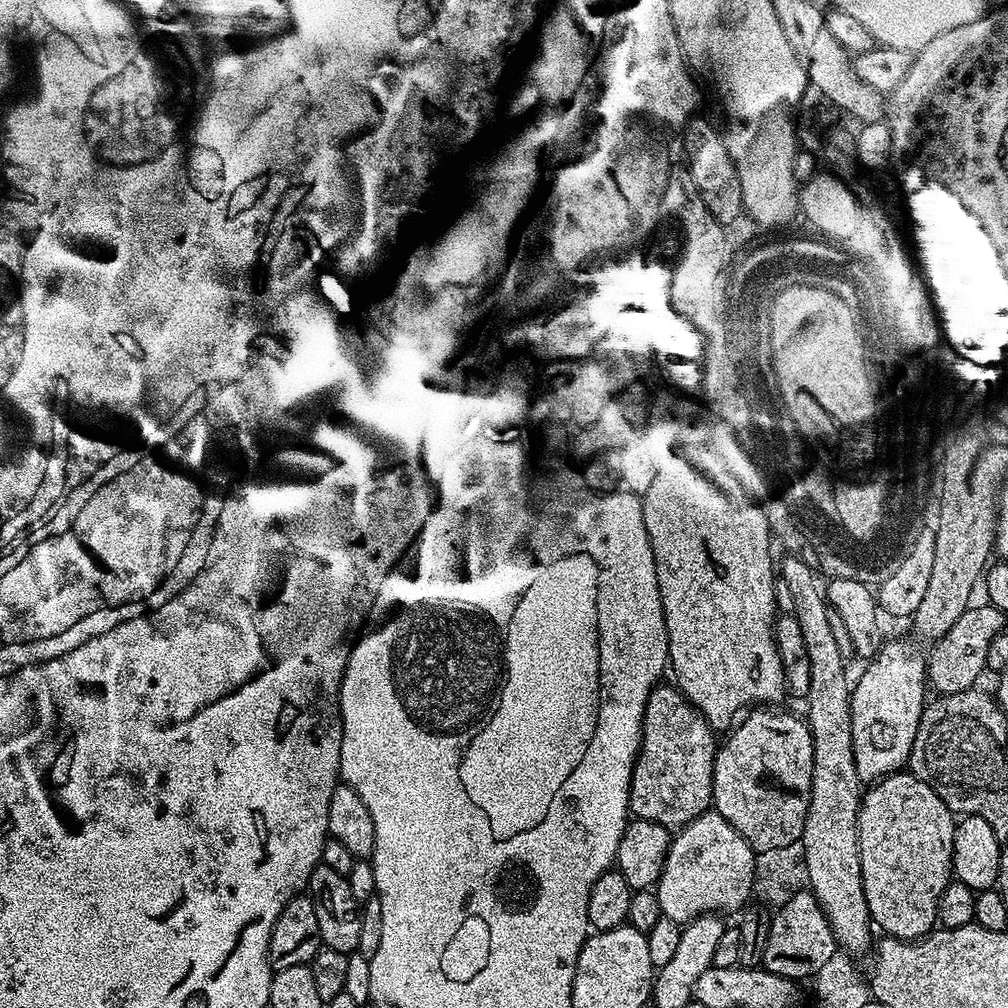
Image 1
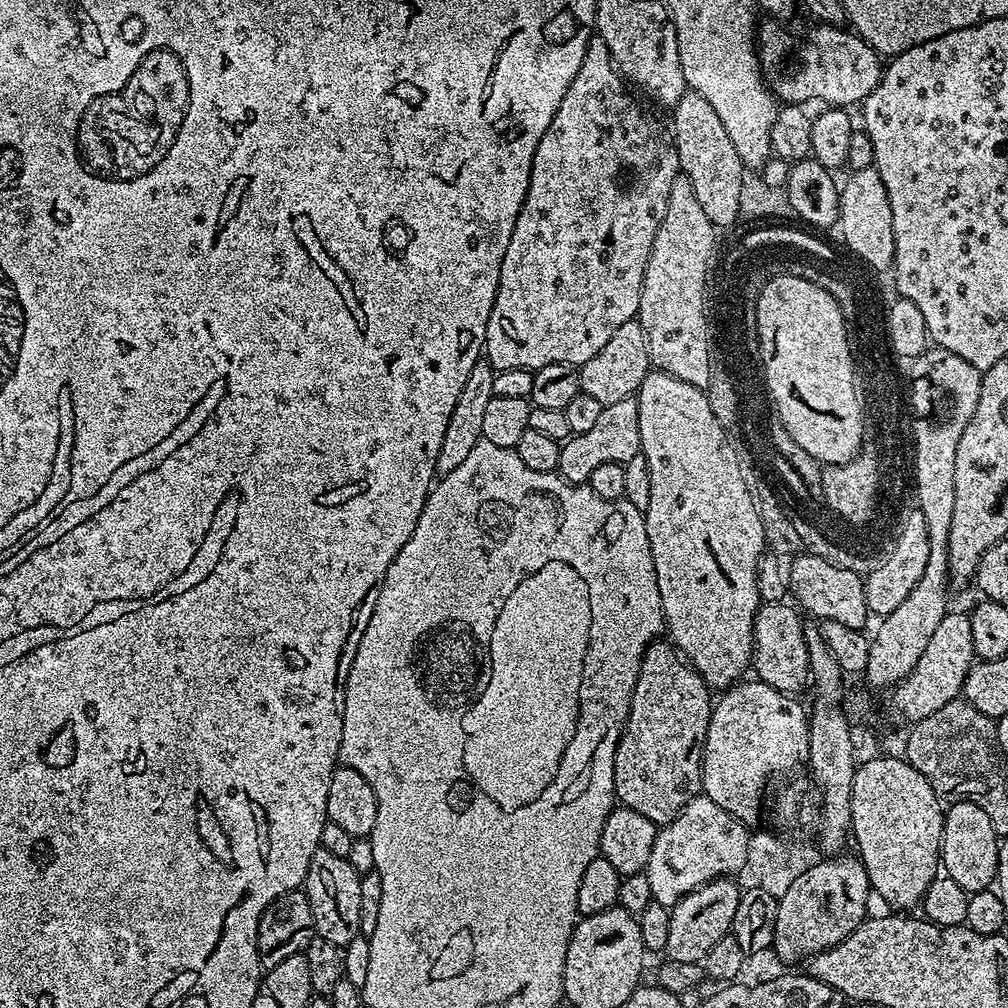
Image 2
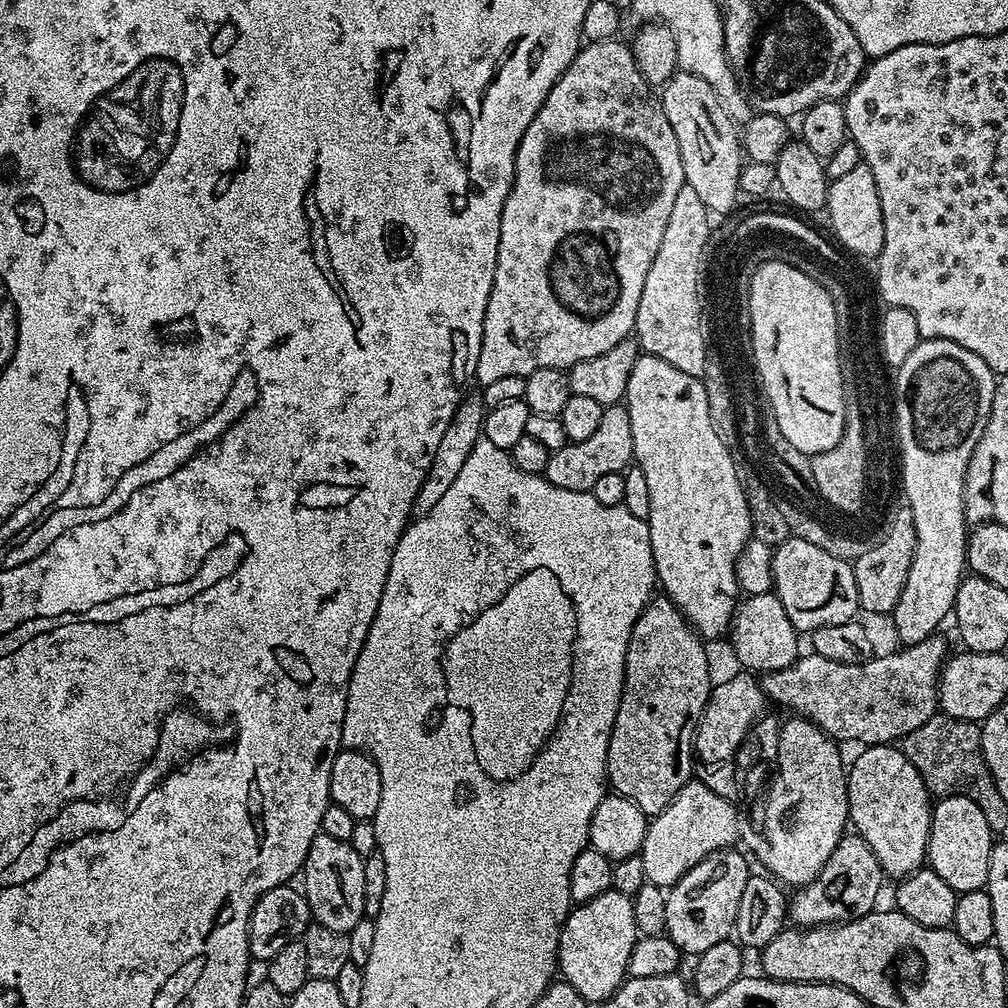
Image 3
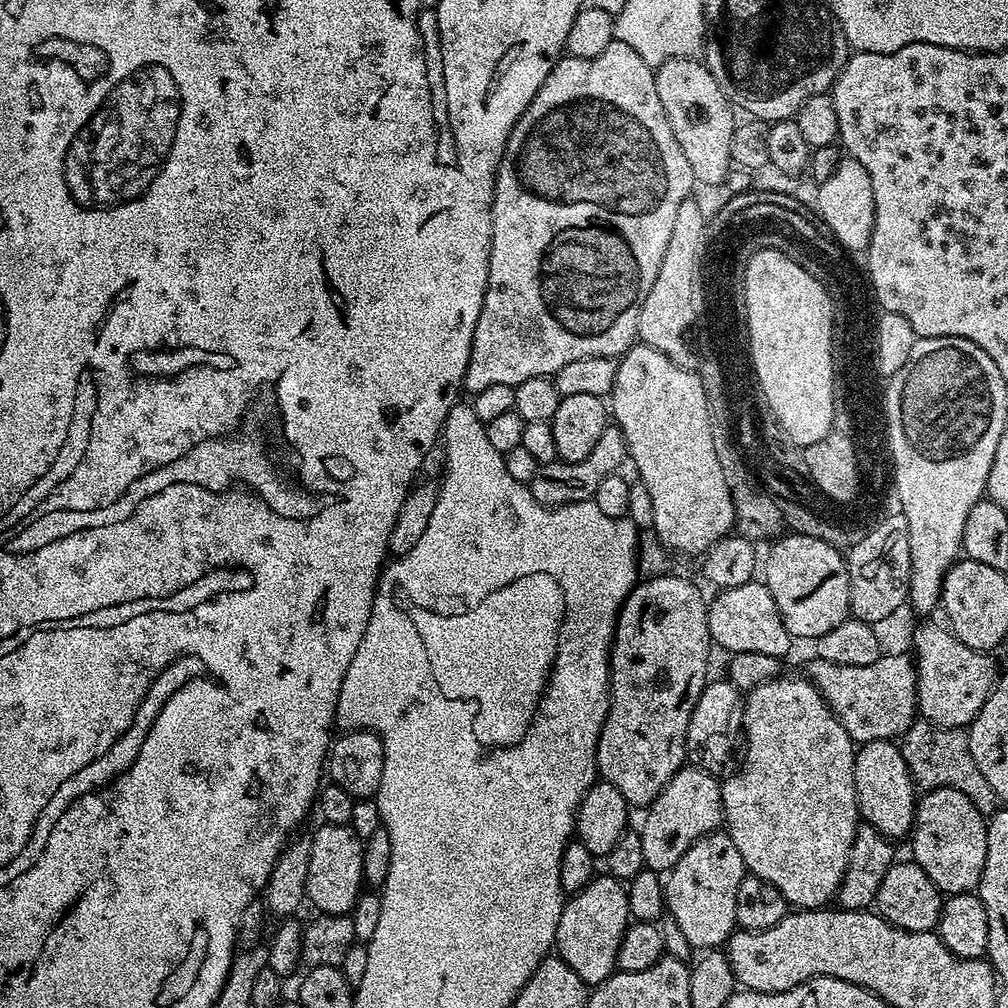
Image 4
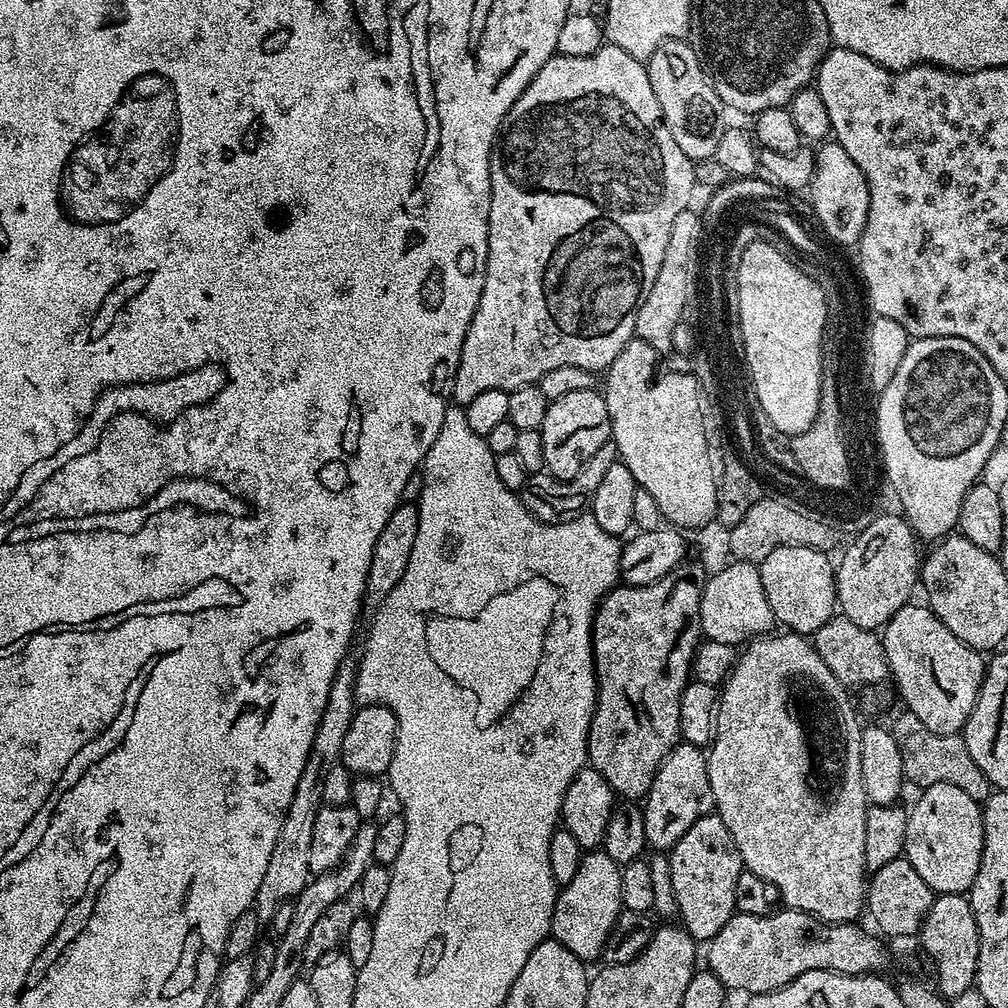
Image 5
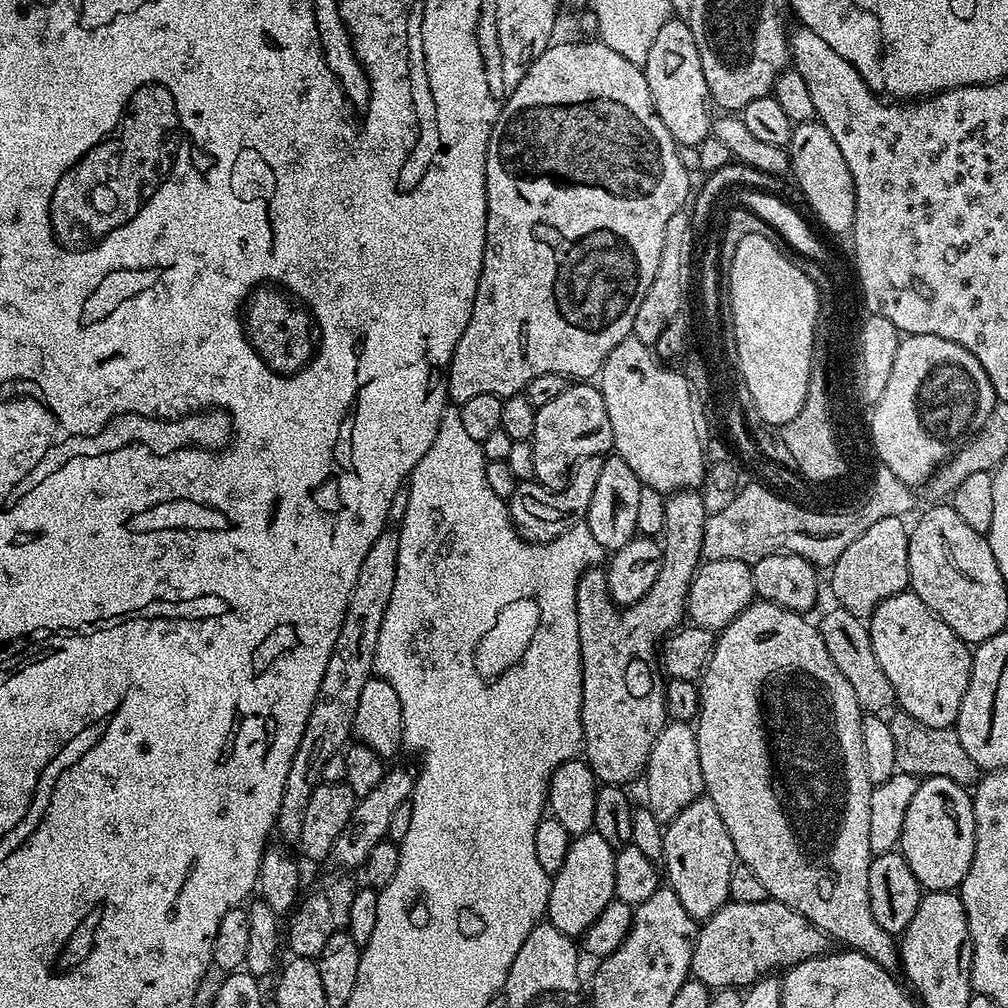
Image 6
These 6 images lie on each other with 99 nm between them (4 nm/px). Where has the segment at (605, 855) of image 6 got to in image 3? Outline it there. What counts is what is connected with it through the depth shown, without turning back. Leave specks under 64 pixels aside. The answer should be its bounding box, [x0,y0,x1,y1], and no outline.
[556,890,637,1006]

